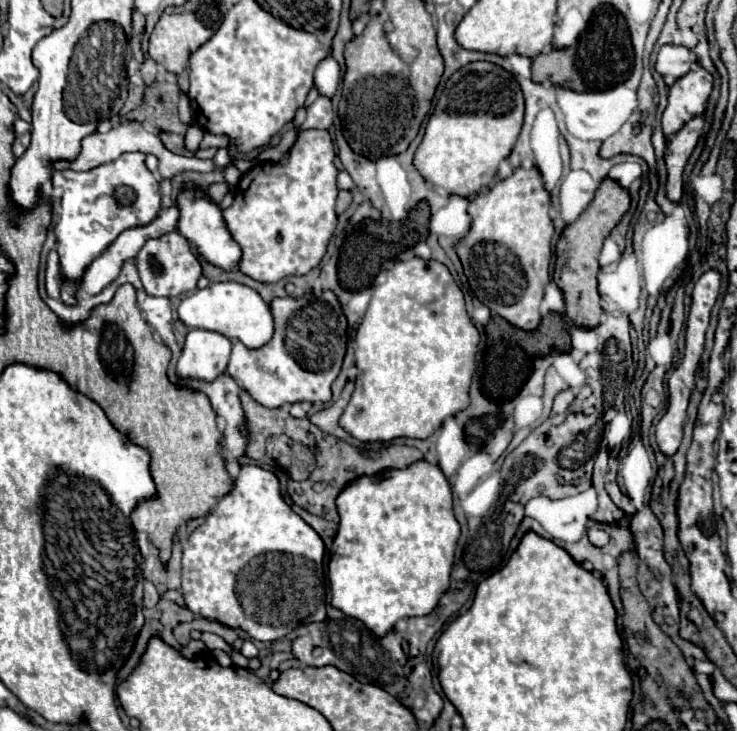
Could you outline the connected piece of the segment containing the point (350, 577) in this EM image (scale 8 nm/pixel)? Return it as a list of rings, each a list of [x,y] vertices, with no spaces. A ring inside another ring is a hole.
[[[420,460],[404,470],[384,472],[384,478],[362,476],[340,492],[336,506],[340,512],[340,528],[328,564],[332,606],[360,620],[378,638],[386,636],[400,618],[430,614],[450,586],[450,570],[460,538],[460,524],[452,512],[450,484],[442,470]]]

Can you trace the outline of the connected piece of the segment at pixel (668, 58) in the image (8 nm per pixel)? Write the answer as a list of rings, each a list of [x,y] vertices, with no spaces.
[[[662,46],[656,58],[656,72],[662,76],[672,76],[672,78],[682,78],[688,74],[692,68],[690,62],[690,52],[684,46]]]

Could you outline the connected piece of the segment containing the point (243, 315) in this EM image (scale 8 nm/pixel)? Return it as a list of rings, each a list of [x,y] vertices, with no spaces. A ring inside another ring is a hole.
[[[210,284],[186,296],[178,306],[178,316],[188,328],[218,332],[230,342],[242,342],[246,348],[262,348],[274,332],[268,304],[260,298],[256,290],[242,284]]]

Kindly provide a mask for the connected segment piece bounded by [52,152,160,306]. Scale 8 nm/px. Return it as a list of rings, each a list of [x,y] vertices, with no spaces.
[[[126,152],[118,160],[100,164],[88,172],[74,172],[74,170],[54,172],[52,180],[56,186],[62,188],[62,210],[54,232],[58,238],[64,304],[70,306],[76,304],[76,294],[80,290],[82,276],[96,256],[100,256],[124,230],[146,226],[158,216],[160,184],[156,176],[146,168],[144,160],[146,154],[142,152]]]

